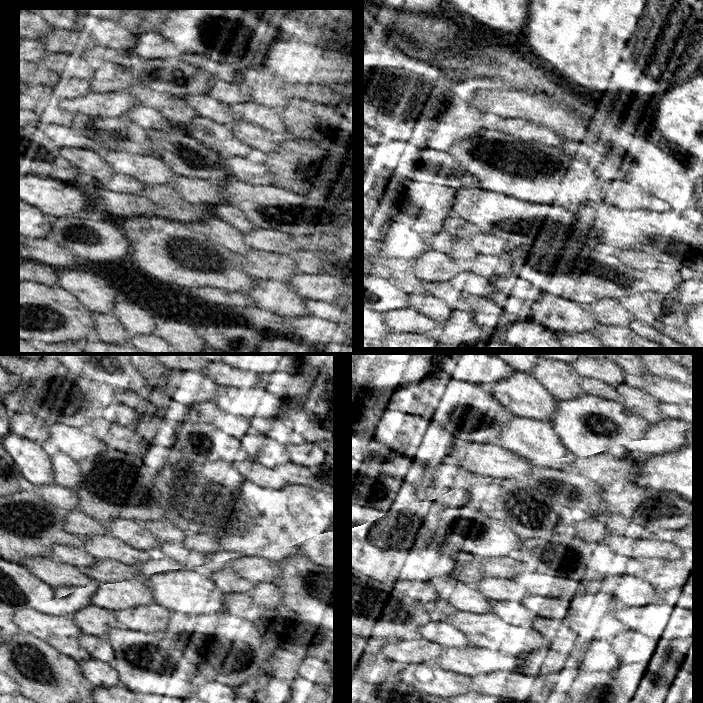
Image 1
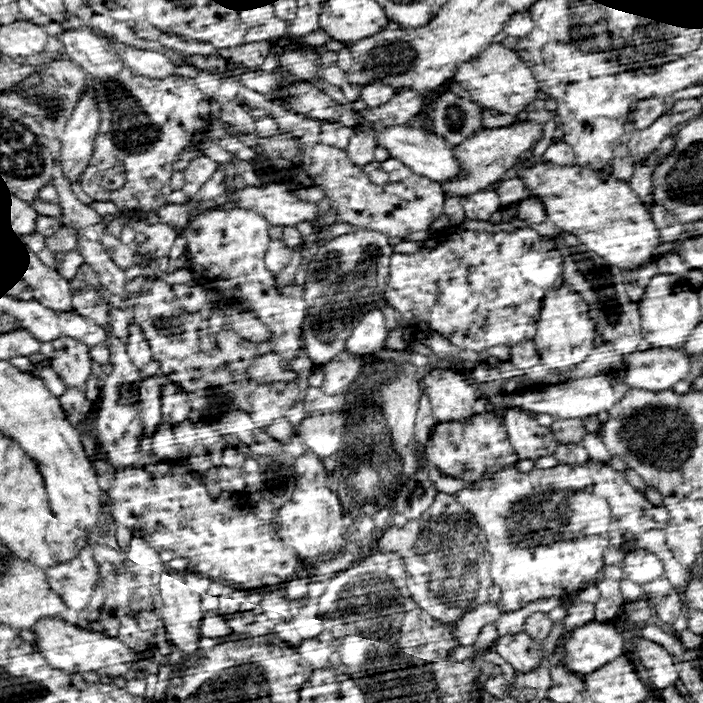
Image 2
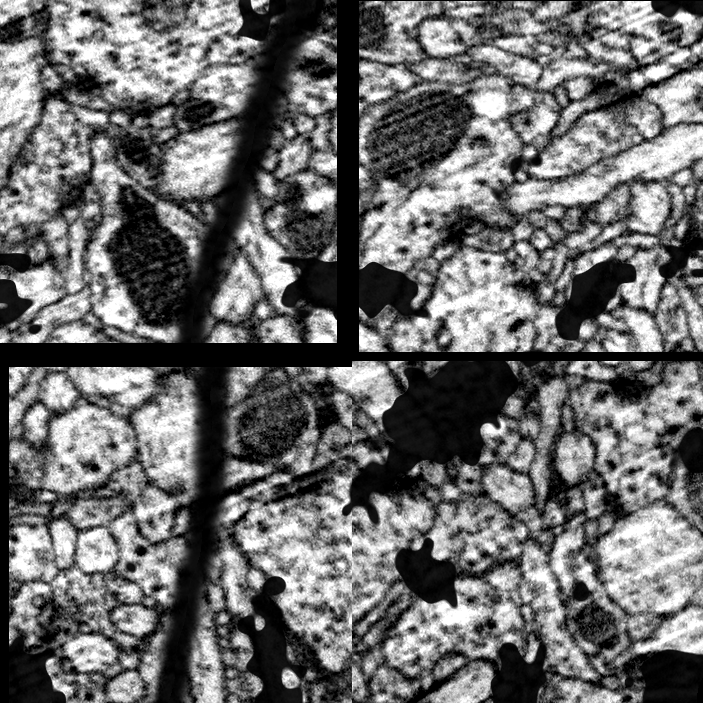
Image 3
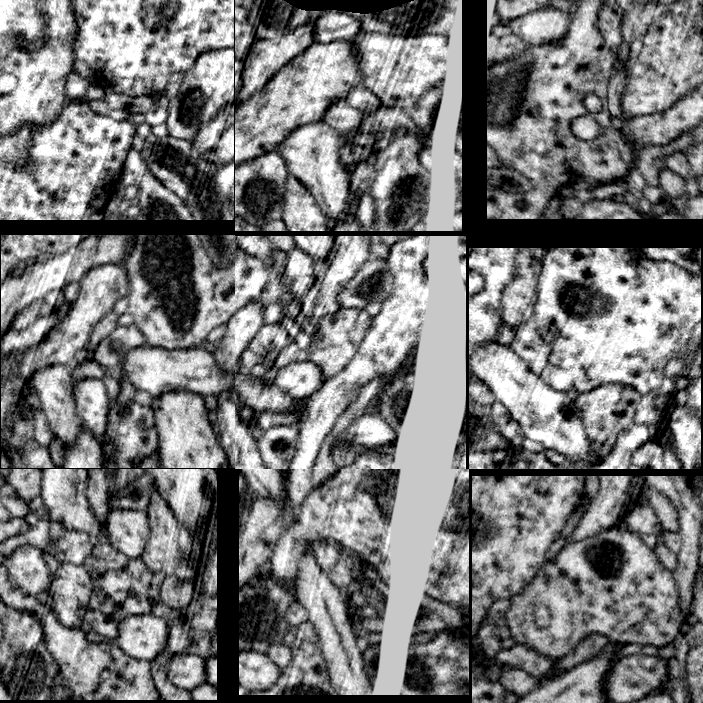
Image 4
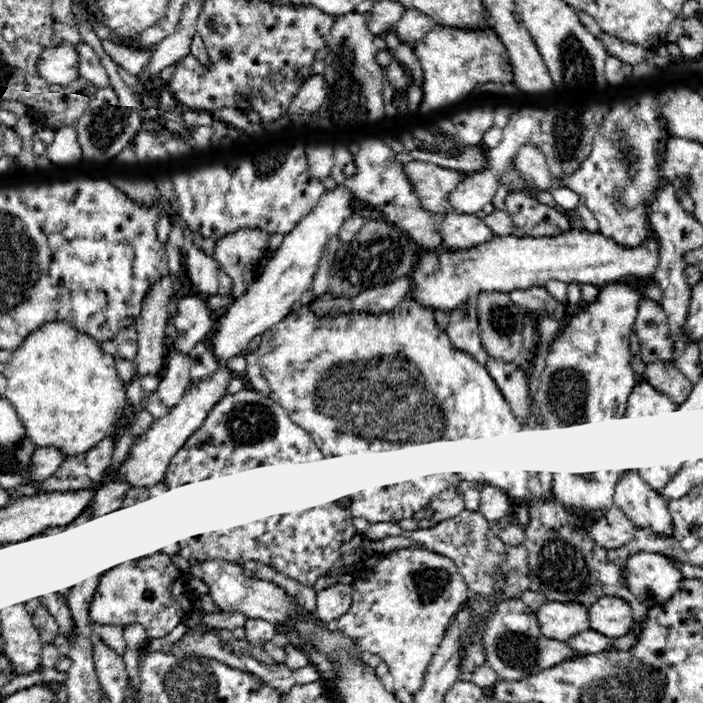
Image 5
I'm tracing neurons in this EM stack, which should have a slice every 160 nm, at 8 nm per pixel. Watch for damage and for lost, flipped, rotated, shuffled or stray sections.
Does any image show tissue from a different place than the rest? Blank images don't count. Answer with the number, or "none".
1

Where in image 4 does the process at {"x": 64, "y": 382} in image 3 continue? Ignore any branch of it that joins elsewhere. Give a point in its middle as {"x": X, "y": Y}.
{"x": 92, "y": 401}

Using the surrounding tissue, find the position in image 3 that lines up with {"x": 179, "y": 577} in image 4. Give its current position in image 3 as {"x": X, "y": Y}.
{"x": 149, "y": 602}

